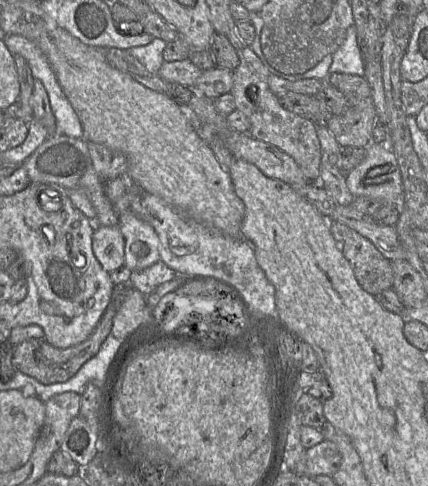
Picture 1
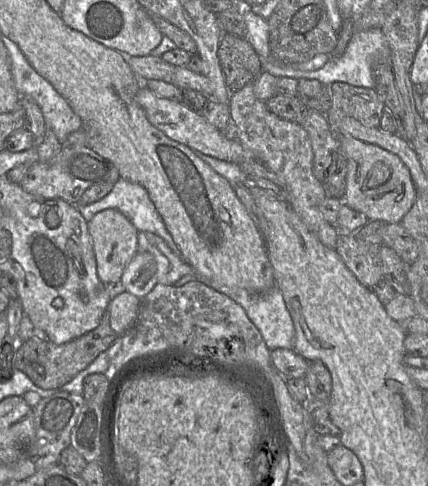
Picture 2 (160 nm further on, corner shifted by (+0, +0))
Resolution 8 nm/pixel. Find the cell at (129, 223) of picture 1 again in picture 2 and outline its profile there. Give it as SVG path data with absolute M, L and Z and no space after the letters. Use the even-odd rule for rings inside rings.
M137 252L125 268L120 281L125 291L139 299L145 297L158 283L153 256L148 252Z

